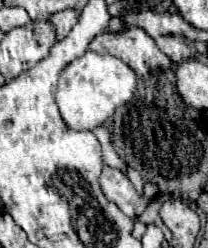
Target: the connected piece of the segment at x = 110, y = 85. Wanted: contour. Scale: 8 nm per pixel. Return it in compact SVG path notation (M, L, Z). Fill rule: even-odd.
M86 51L82 57L74 59L60 75L56 103L60 107L62 119L72 129L94 129L114 115L116 107L126 105L136 91L136 73L118 57L100 55Z

